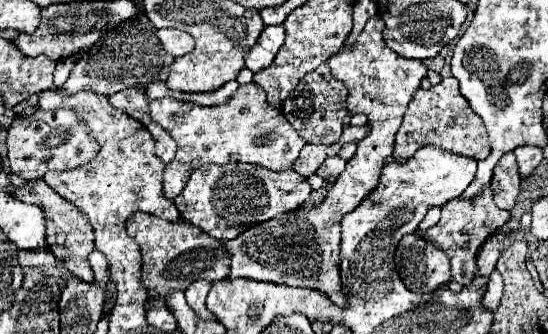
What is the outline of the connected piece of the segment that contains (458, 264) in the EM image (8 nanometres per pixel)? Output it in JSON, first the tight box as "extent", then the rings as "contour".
{"extent":[424,189,510,285],"contour":[[[484,189],[484,193],[476,193],[472,201],[464,201],[462,197],[448,201],[442,207],[442,219],[438,221],[438,225],[426,231],[424,239],[438,245],[450,257],[452,281],[460,285],[468,285],[474,279],[474,271],[476,271],[476,251],[480,249],[480,245],[486,241],[486,237],[492,231],[496,231],[508,221],[508,217],[510,213],[496,207],[496,203],[492,201],[492,191]]]}

